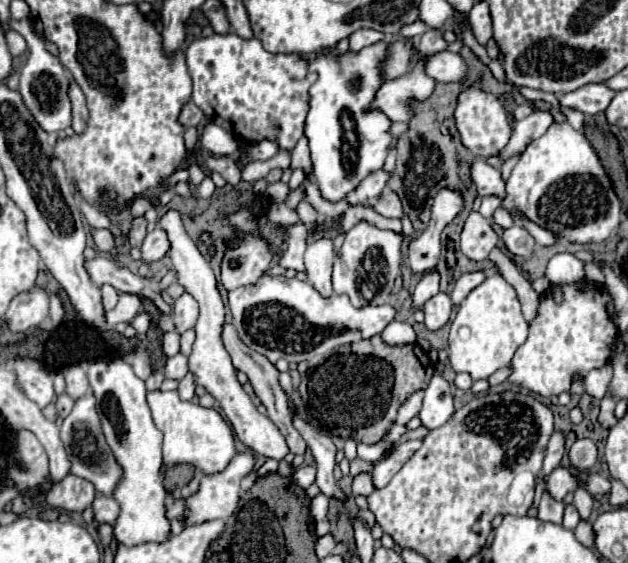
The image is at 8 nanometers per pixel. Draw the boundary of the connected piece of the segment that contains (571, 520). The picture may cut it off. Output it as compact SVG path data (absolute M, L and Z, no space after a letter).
M567 504L567 508L565 508L565 518L563 518L563 526L565 528L569 528L569 530L573 530L577 524L579 524L579 512L573 508L573 504Z

